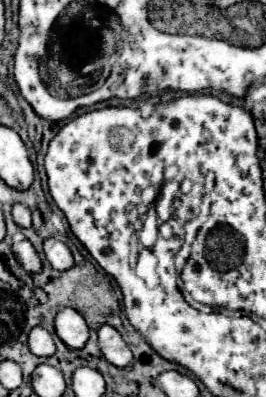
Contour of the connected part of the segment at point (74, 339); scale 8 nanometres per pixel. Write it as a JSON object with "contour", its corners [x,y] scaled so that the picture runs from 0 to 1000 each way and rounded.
{"contour":[[[233,776],[203,801],[203,826],[256,877],[316,877],[331,856],[331,821],[278,776]]]}

